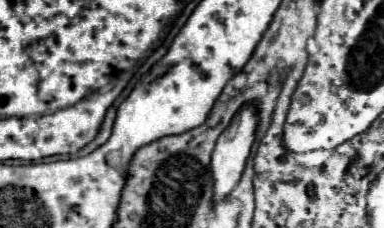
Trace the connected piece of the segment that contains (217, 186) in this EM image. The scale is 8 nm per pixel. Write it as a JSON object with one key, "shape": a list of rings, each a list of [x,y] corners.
{"shape":[[[245,105],[241,107],[241,111],[233,117],[231,125],[221,133],[221,137],[217,139],[217,145],[213,149],[211,155],[211,175],[213,175],[213,203],[217,205],[219,201],[223,201],[239,183],[245,161],[249,157],[253,139],[255,139],[255,129],[257,129],[257,113],[253,111],[253,107]]]}

